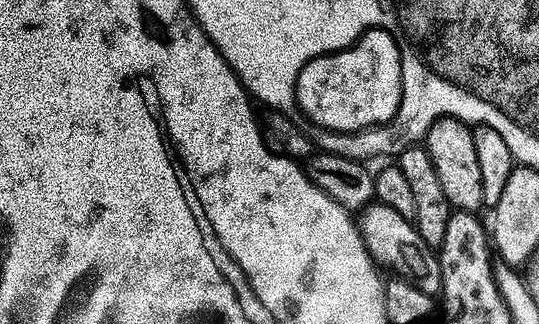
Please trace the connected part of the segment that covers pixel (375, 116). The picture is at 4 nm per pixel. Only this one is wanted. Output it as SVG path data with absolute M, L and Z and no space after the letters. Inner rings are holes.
M380 29L368 31L341 52L311 60L296 83L296 103L305 117L338 133L384 127L397 116L403 97L400 47L389 32Z

